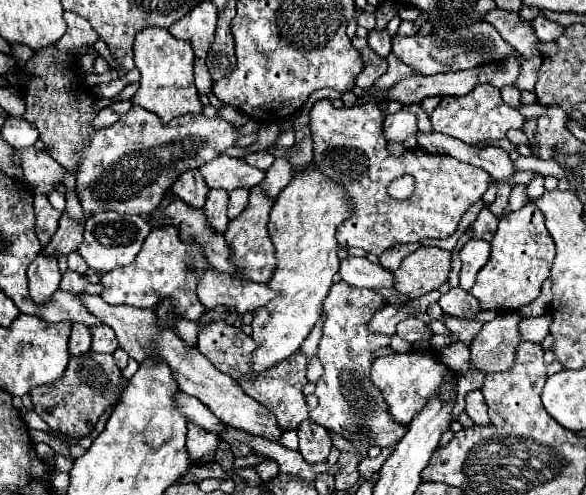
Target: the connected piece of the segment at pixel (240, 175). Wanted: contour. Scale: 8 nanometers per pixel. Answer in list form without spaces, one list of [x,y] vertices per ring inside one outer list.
[[[219,156],[199,168],[203,180],[207,180],[209,188],[223,188],[227,192],[235,188],[253,188],[257,186],[263,178],[265,172],[261,172],[255,166],[249,166],[247,162],[239,158],[229,158],[229,156]]]

